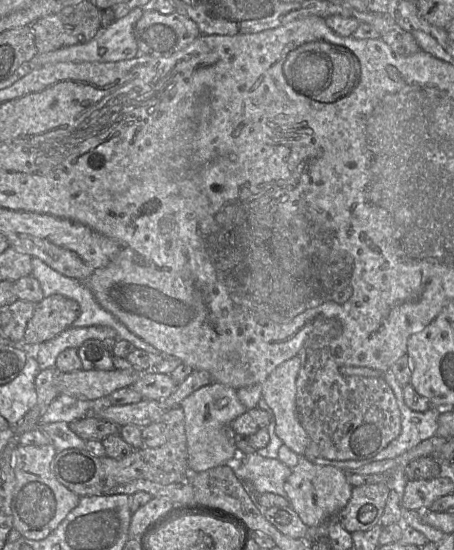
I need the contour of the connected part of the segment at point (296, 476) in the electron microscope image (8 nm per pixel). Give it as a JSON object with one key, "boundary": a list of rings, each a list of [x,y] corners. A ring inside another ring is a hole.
{"boundary":[[[300,456],[296,466],[291,468],[291,474],[284,483],[284,490],[290,506],[299,515],[303,523],[316,527],[326,520],[334,520],[337,514],[348,503],[353,486],[347,481],[343,470],[331,465],[321,465]]]}

